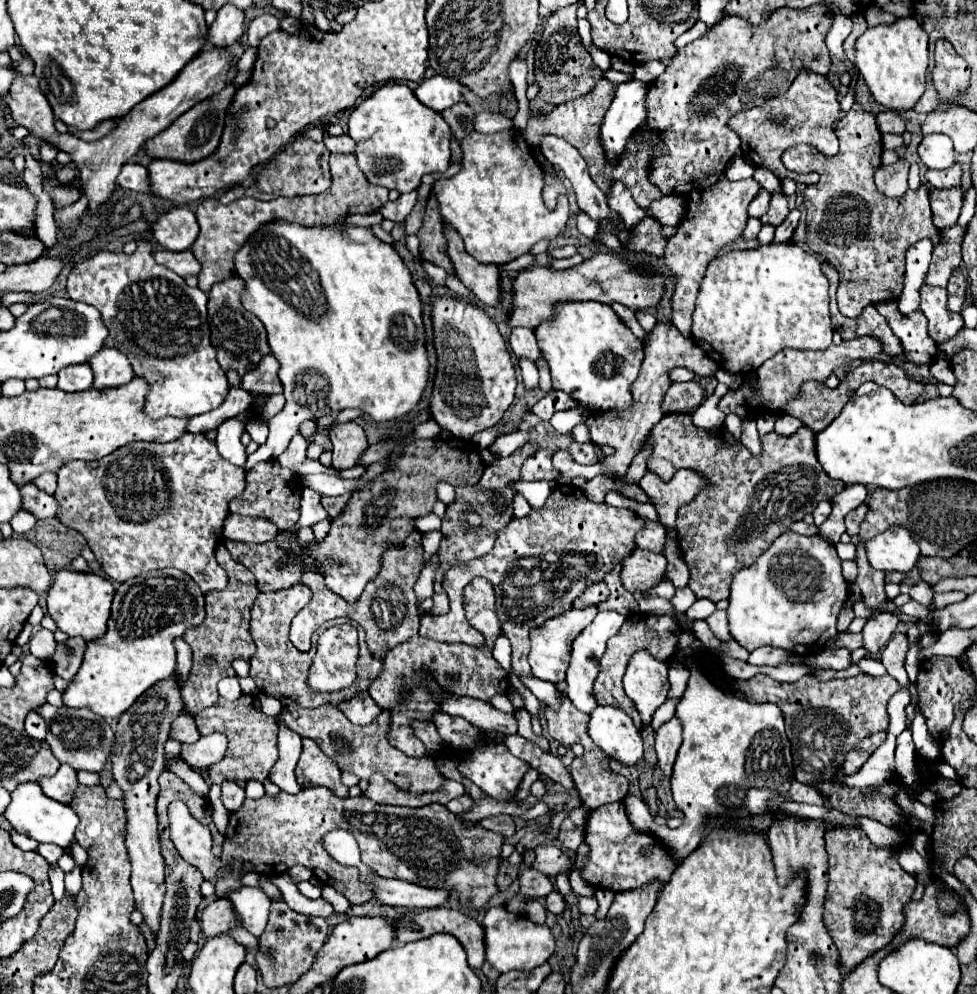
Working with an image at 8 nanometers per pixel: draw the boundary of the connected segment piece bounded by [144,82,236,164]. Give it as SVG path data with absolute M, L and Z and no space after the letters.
M232 82L226 84L226 88L216 94L214 98L206 98L192 106L188 112L178 116L166 130L156 134L154 138L146 140L144 150L150 158L164 158L164 160L176 160L176 162L200 162L208 156L212 156L220 144L220 136L224 130L224 120L226 120L226 108L232 102L236 94L236 88Z

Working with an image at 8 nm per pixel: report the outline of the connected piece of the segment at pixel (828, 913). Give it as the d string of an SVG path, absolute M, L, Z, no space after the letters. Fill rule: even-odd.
M830 828L826 832L826 852L828 852L828 890L824 902L824 926L834 940L842 966L850 972L866 956L882 950L892 942L892 938L904 926L904 908L916 890L916 880L906 874L898 864L898 854L894 848L882 848L870 842L864 830L856 828Z

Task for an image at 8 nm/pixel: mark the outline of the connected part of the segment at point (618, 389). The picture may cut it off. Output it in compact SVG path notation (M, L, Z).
M560 302L552 310L552 320L538 324L534 334L540 356L550 366L554 390L568 392L590 412L628 408L628 402L632 402L630 384L644 360L644 344L608 304Z

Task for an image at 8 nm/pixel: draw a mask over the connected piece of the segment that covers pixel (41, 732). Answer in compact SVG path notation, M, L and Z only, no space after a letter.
M30 712L28 718L25 719L25 730L30 738L35 740L44 740L47 734L48 725L36 712Z

